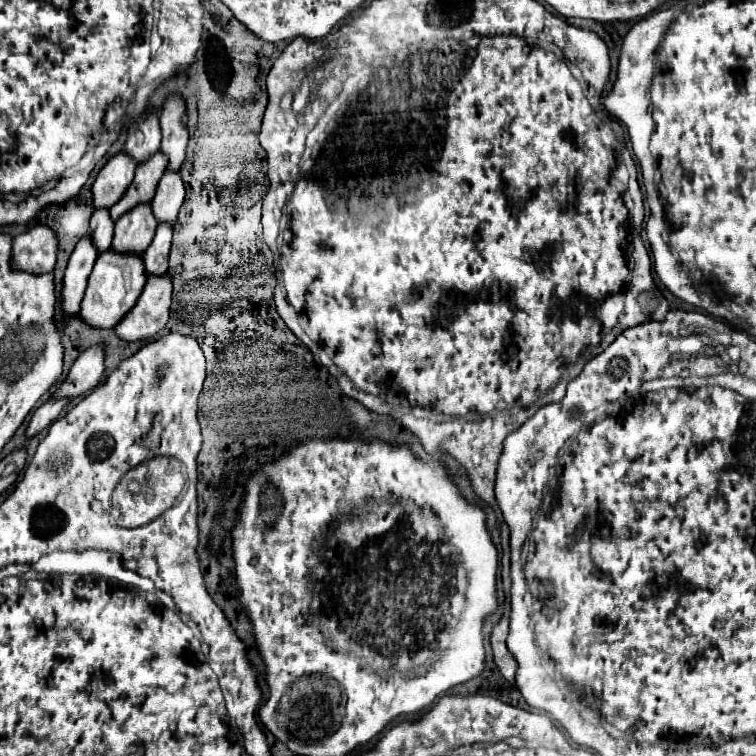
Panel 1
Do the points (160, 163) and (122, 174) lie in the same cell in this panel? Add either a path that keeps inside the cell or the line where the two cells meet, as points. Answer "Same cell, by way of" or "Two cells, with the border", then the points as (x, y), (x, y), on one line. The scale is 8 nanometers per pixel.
Two cells, with the border (110, 208), (119, 202), (127, 187), (130, 187), (138, 164)

